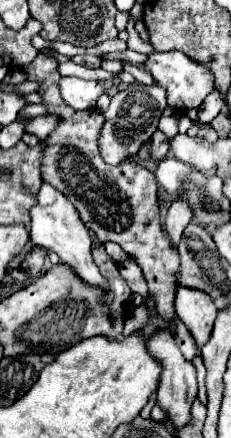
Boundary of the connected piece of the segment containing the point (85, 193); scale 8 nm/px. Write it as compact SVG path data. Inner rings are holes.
M40 54L24 70L28 72L30 80L42 80L42 88L38 92L44 96L44 104L50 108L50 114L60 118L60 126L44 140L44 144L48 144L48 156L44 156L42 178L64 192L64 196L76 206L86 228L100 242L112 240L120 244L140 264L148 280L150 294L156 302L156 312L166 320L174 318L174 290L180 264L178 252L172 248L172 242L160 228L158 182L154 174L148 168L136 164L132 158L124 158L118 166L104 162L102 154L98 152L98 138L104 126L104 116L98 110L78 112L60 98L60 74L56 60Z

